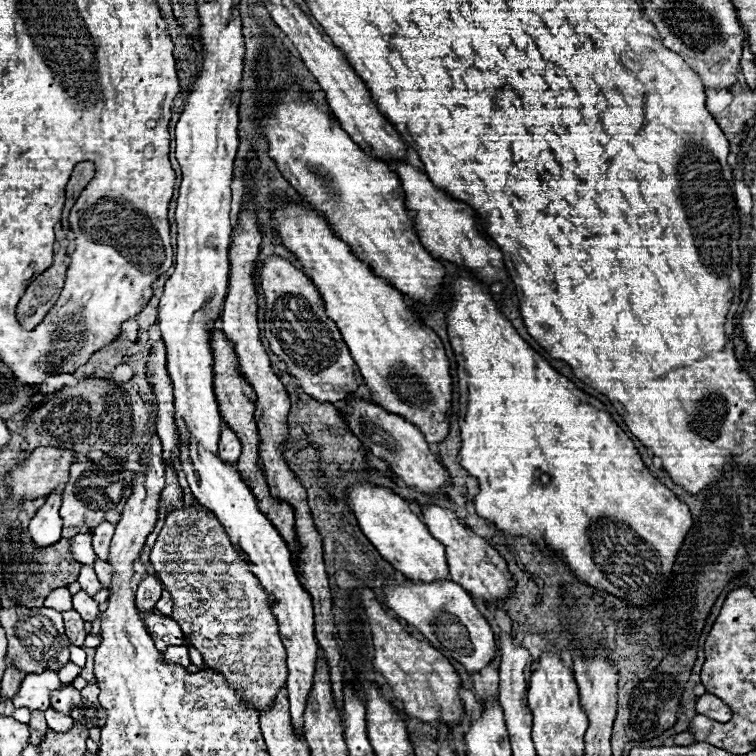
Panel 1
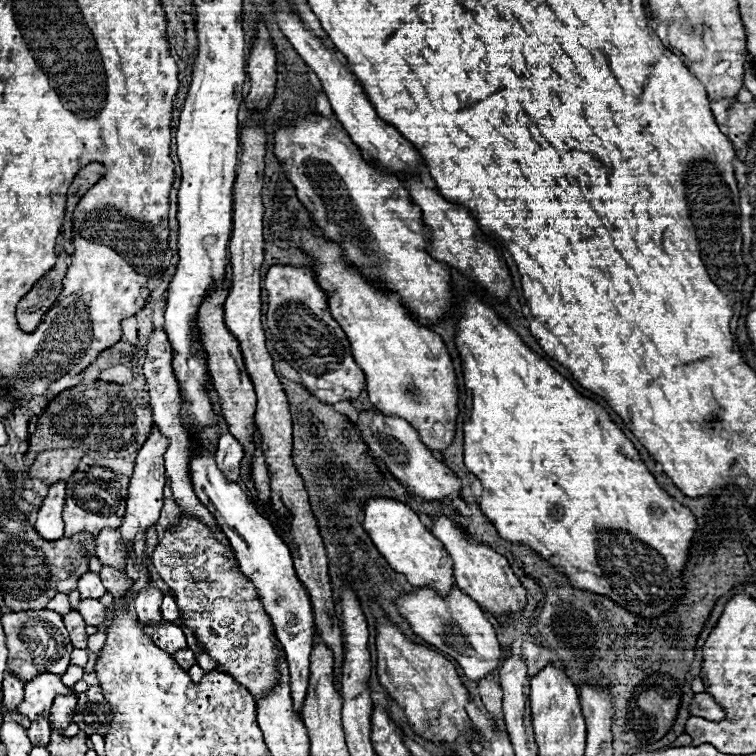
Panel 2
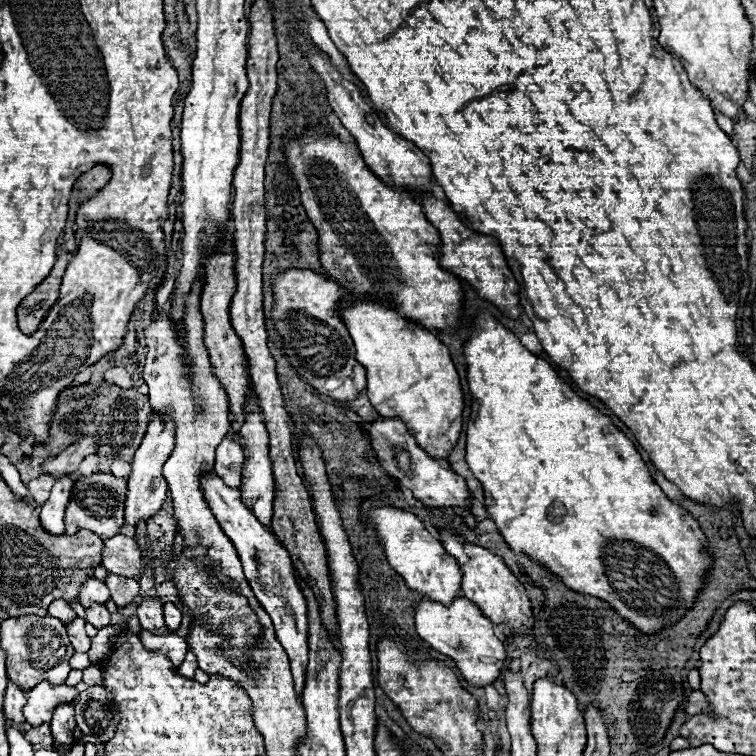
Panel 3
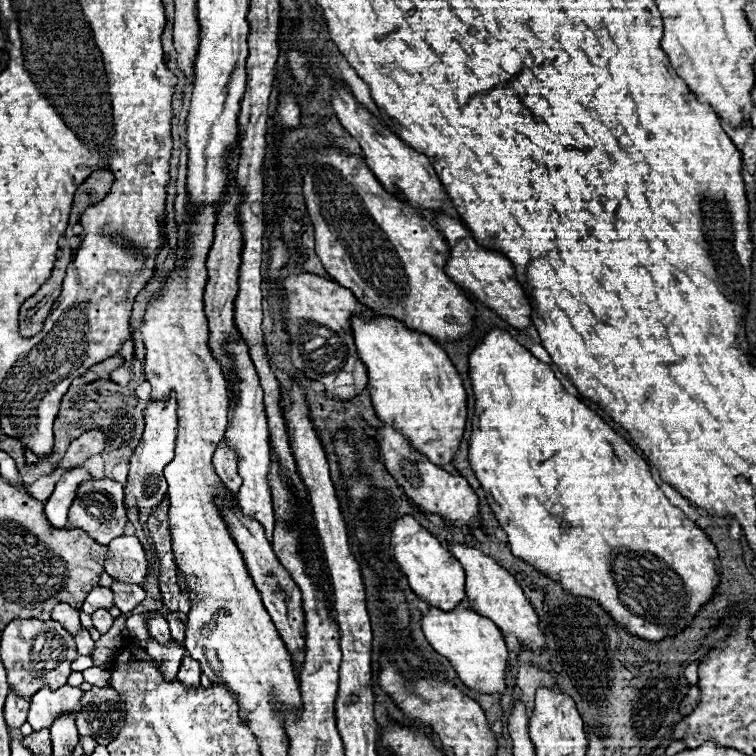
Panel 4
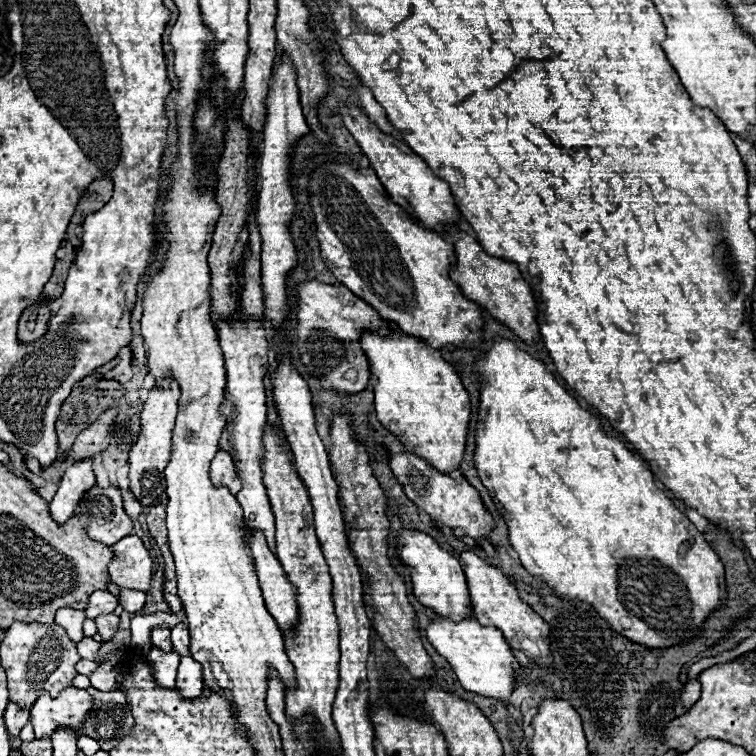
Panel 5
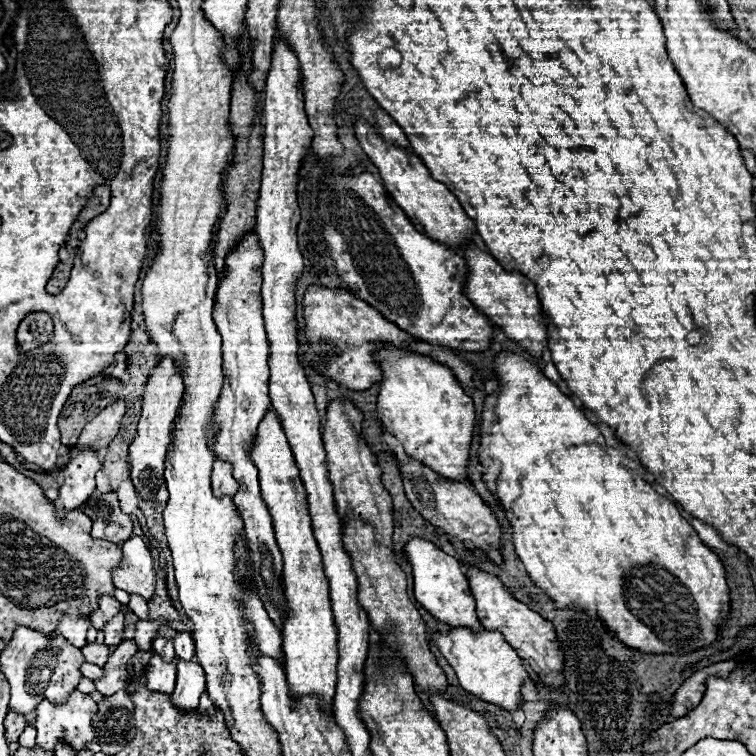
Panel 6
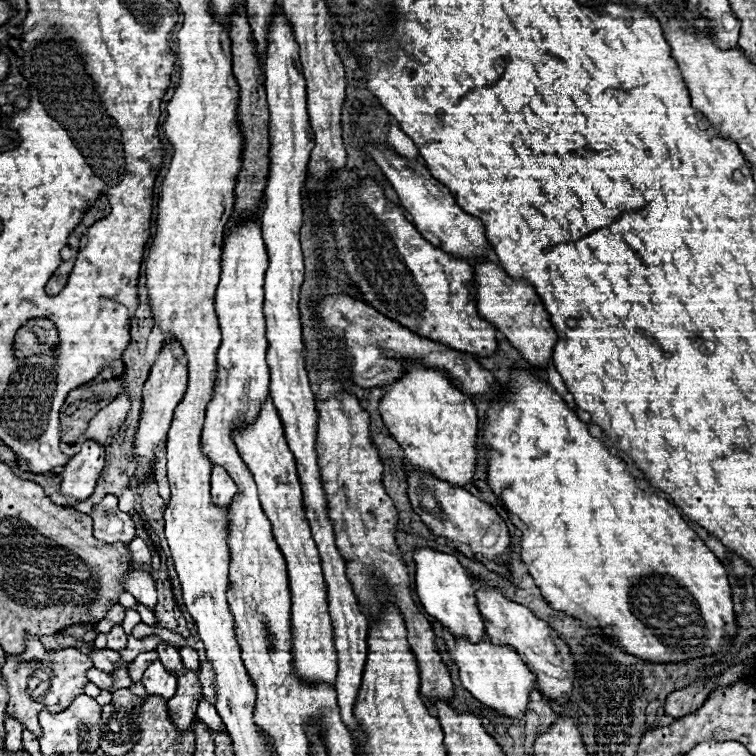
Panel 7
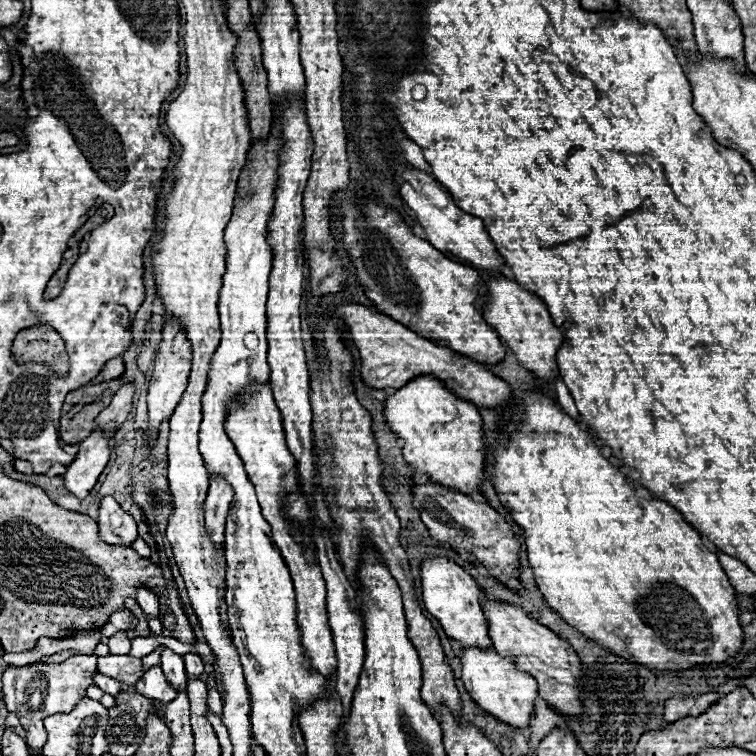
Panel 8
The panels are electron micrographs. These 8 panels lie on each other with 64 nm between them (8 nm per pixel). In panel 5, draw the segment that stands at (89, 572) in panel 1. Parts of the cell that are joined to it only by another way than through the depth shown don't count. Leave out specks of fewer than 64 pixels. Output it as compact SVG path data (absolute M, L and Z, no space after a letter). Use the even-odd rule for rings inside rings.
M96 590L90 594L88 598L88 608L84 610L88 618L96 618L100 614L108 614L114 612L114 608L118 606L118 598L114 594L110 594L108 590Z

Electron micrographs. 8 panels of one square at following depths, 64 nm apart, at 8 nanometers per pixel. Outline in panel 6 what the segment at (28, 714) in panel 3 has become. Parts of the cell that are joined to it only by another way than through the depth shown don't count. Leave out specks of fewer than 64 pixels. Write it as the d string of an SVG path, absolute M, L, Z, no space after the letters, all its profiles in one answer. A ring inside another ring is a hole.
M70 692L66 702L62 704L52 704L48 700L42 700L38 706L36 706L36 722L34 722L34 728L38 730L38 744L46 750L54 750L56 742L58 740L64 740L66 744L70 744L76 752L84 748L86 742L92 742L94 740L94 730L92 730L92 718L96 714L96 702L84 694L84 692Z

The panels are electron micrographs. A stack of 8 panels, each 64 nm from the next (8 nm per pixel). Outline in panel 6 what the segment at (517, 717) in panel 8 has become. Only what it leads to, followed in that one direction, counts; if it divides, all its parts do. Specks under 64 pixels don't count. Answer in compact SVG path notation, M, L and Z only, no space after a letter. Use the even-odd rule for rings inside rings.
M448 626L448 632L434 632L432 640L436 642L438 650L444 654L444 658L448 660L448 664L454 668L460 686L468 692L472 692L474 696L478 696L480 700L486 700L490 704L496 704L504 710L516 710L522 702L520 702L520 686L528 680L528 672L524 670L524 666L520 664L518 654L514 652L514 648L504 640L504 636L500 632L494 630L478 630L472 632L472 628L464 628L464 626Z

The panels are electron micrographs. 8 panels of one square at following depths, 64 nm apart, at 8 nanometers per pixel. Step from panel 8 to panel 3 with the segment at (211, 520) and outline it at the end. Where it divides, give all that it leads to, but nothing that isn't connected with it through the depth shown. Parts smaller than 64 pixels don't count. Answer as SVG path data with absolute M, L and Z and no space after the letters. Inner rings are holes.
M228 434L224 436L224 440L220 442L220 446L216 448L216 462L214 462L214 468L216 472L220 472L222 480L232 486L232 488L238 488L240 486L240 472L242 472L242 462L244 462L244 452L242 452L242 446L236 444L232 440L234 436Z

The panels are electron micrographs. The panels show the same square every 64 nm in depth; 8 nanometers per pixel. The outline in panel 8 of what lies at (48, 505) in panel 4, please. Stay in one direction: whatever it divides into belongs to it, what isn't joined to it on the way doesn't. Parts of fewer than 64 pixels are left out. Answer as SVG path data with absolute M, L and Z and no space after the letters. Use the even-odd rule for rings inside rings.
M92 432L84 442L76 458L68 464L64 472L64 486L78 498L86 498L98 482L98 476L106 468L110 458L108 440L102 432Z

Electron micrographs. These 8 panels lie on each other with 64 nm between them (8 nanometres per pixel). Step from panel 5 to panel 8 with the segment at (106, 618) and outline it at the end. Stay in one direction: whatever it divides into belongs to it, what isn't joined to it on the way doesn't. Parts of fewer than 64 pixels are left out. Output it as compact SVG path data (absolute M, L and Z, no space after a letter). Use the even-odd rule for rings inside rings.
M116 632L110 642L108 648L112 654L128 654L130 652L130 638L126 636L126 632Z

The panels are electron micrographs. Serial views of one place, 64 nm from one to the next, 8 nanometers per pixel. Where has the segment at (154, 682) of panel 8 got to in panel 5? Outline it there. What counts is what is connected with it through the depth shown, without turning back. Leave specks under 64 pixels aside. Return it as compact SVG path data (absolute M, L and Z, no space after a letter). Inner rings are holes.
M150 648L148 652L148 660L152 664L154 676L156 676L156 684L162 684L164 688L174 688L176 682L176 670L178 670L178 662L180 662L180 654L178 652L162 652L160 648Z

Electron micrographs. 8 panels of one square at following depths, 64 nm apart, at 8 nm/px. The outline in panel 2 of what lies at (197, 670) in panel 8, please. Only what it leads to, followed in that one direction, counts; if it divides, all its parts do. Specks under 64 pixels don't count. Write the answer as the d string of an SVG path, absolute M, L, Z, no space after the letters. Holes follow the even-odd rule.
M164 594L164 602L160 606L160 612L162 612L162 618L164 620L178 620L178 608L176 608L176 602L170 594Z

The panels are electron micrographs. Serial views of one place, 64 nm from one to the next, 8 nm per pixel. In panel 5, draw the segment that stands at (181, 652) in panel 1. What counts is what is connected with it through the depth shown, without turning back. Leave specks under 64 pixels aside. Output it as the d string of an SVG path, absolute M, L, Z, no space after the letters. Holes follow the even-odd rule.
M182 656L180 660L180 668L178 668L178 676L176 676L176 688L182 692L182 696L192 698L192 696L200 696L202 692L202 668L200 664L196 664L196 660L192 660L190 656Z

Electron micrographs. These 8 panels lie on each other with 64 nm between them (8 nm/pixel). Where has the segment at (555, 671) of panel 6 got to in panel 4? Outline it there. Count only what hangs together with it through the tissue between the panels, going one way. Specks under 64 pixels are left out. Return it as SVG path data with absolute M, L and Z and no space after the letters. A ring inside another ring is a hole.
M448 542L448 548L454 554L454 558L464 566L468 604L476 608L480 616L490 618L504 634L514 634L519 642L530 640L534 644L544 644L544 634L538 628L538 614L534 612L530 600L524 596L514 576L508 570L504 570L492 556L484 554L478 548L470 548L458 542Z

